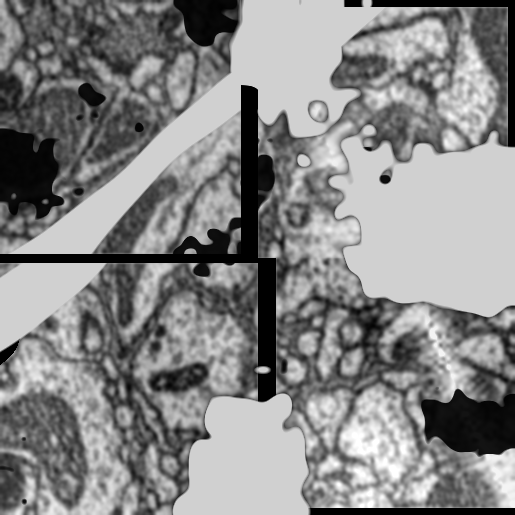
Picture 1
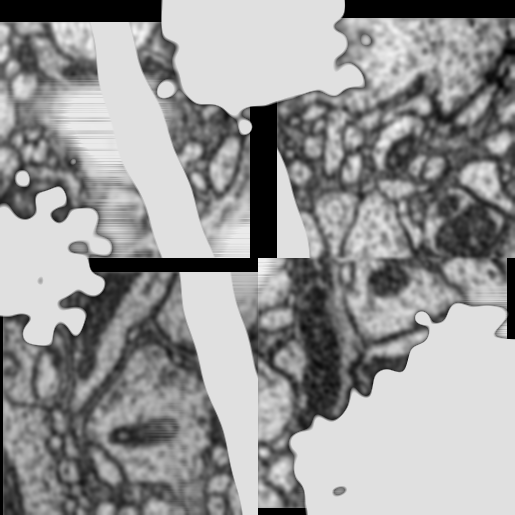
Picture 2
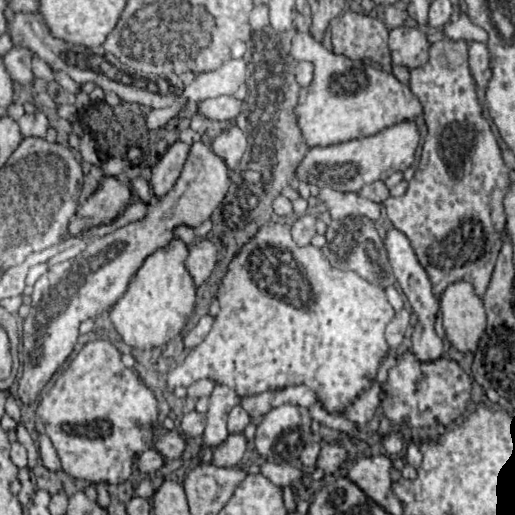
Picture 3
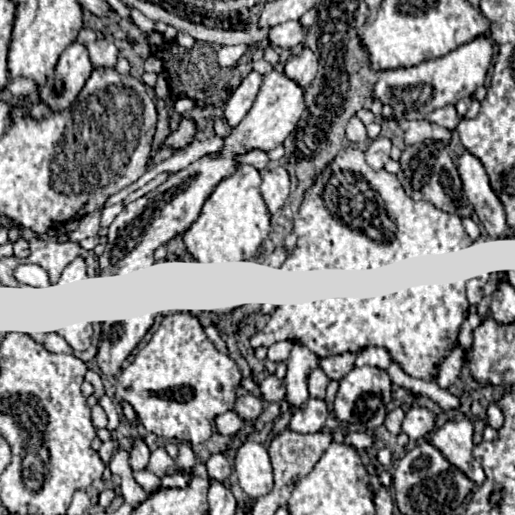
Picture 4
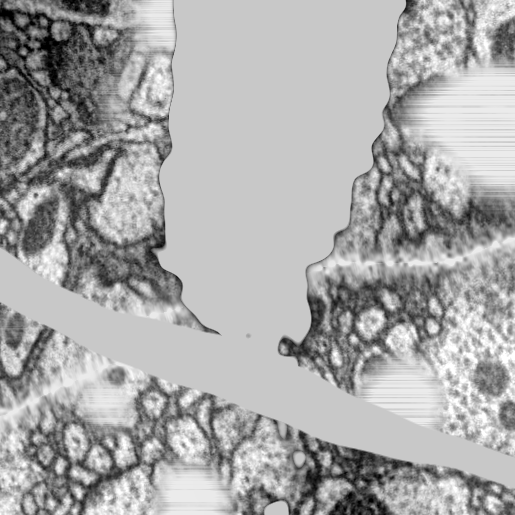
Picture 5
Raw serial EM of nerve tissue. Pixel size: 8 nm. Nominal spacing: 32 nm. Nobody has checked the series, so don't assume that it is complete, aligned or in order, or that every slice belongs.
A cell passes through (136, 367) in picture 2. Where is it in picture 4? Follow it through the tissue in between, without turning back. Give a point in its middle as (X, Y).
(178, 383)

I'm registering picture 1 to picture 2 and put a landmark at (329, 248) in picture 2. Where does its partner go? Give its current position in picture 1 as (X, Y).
(320, 441)

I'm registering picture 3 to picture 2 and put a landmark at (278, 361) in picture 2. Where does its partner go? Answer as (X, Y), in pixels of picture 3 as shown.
(218, 149)

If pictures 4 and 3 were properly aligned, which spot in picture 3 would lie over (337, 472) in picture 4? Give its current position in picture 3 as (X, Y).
(253, 504)

